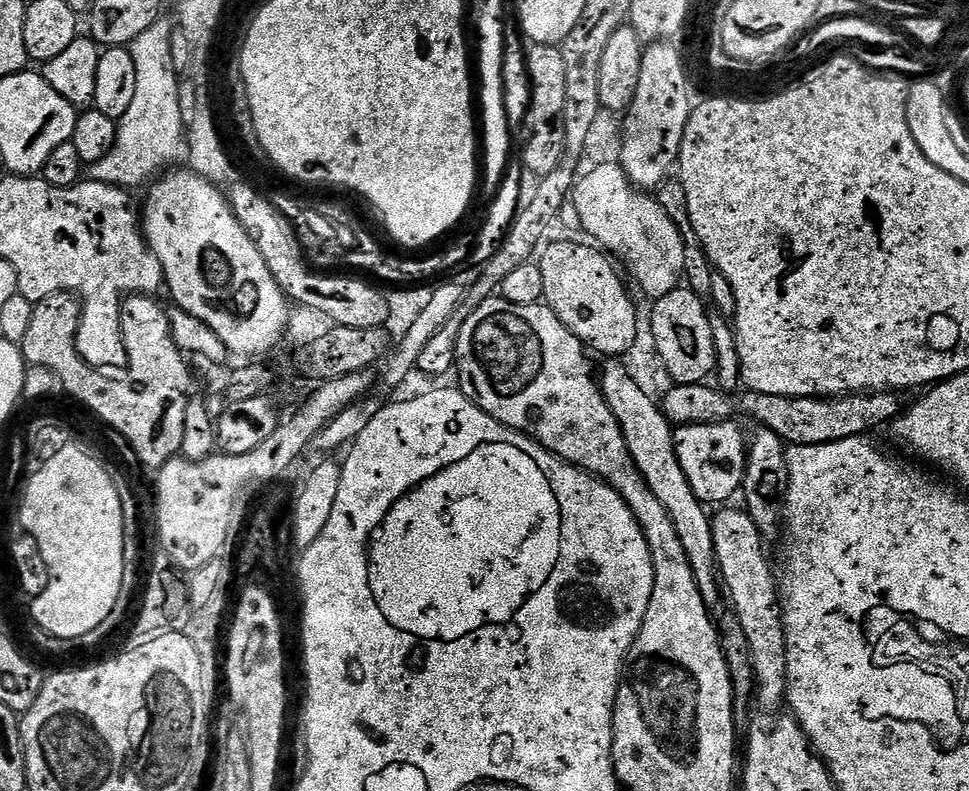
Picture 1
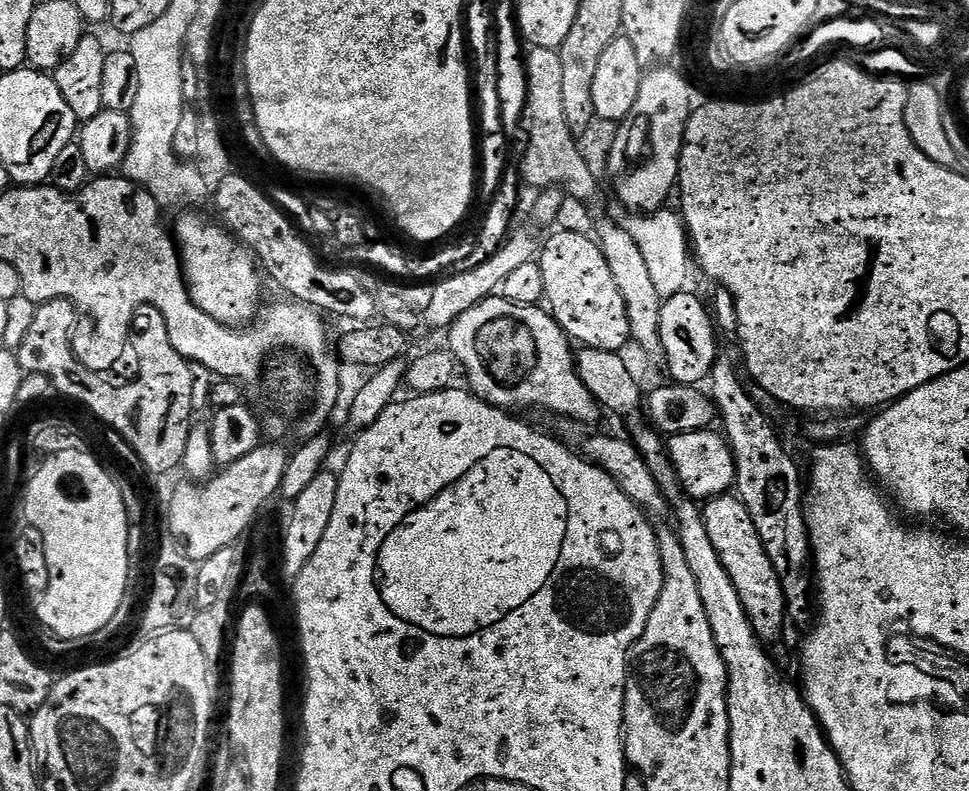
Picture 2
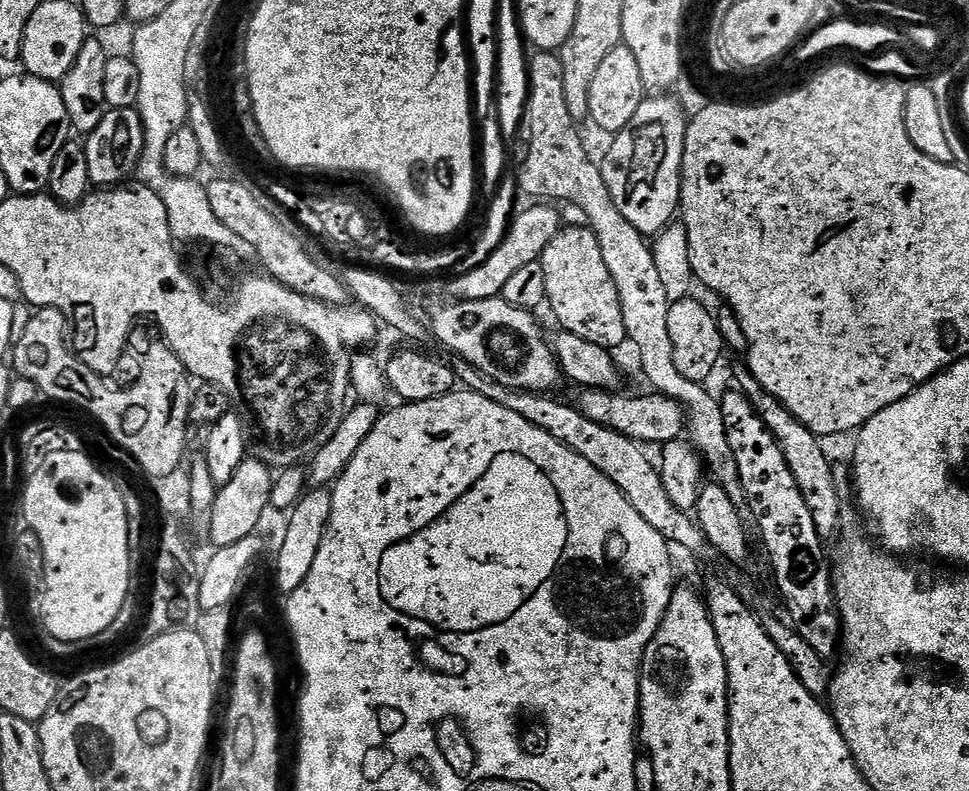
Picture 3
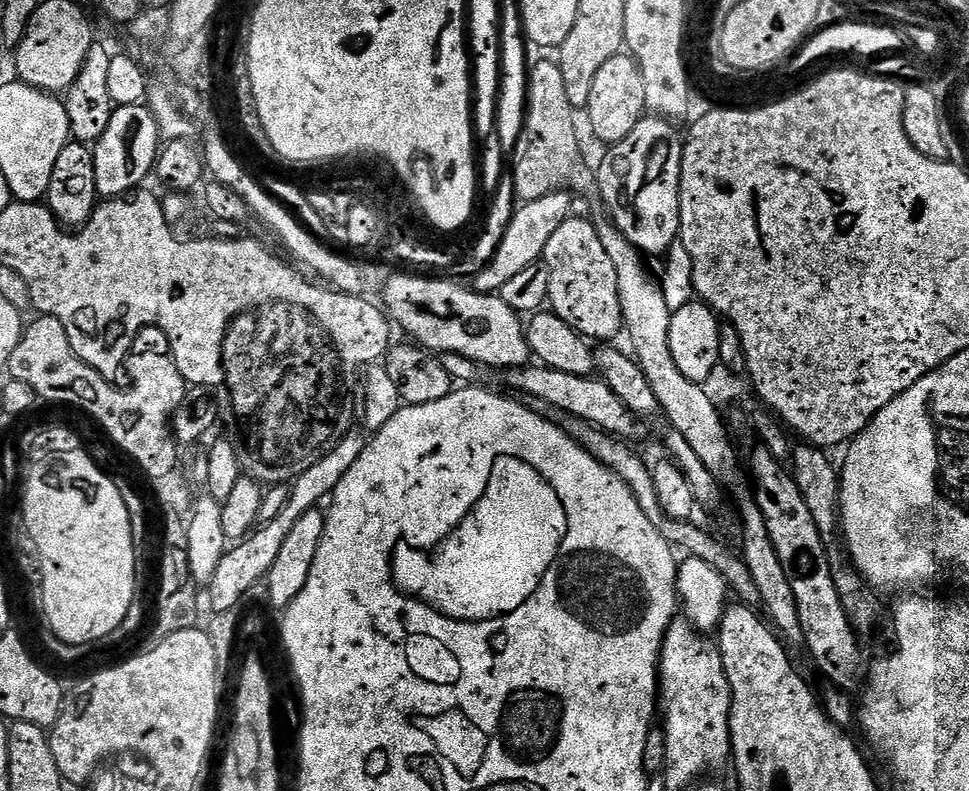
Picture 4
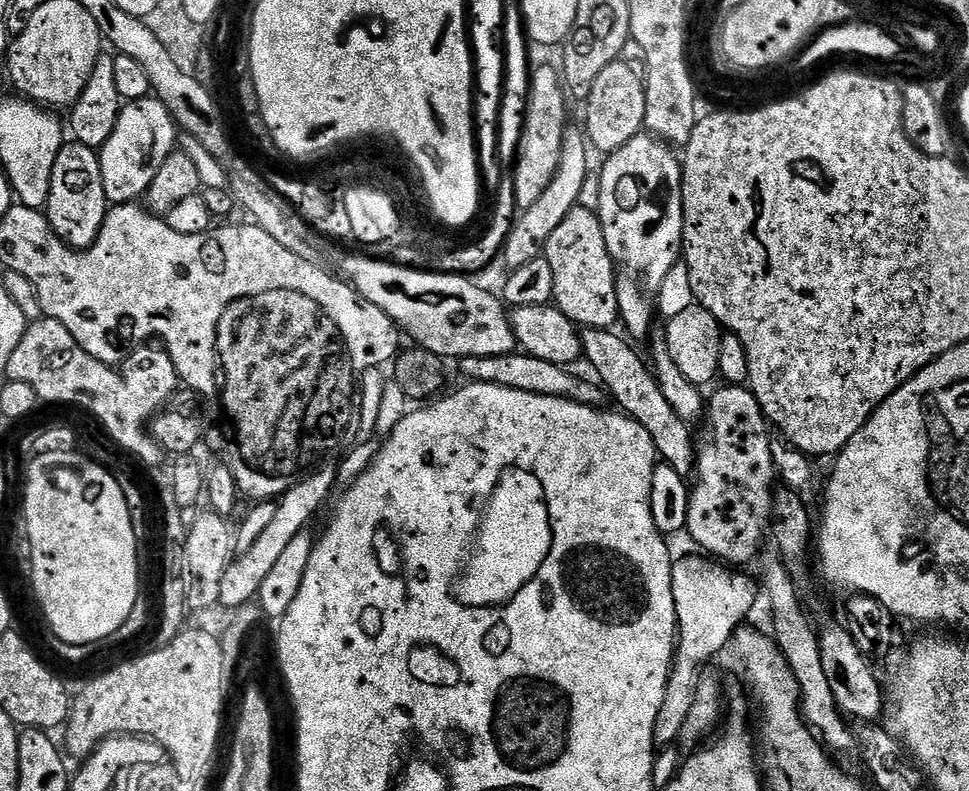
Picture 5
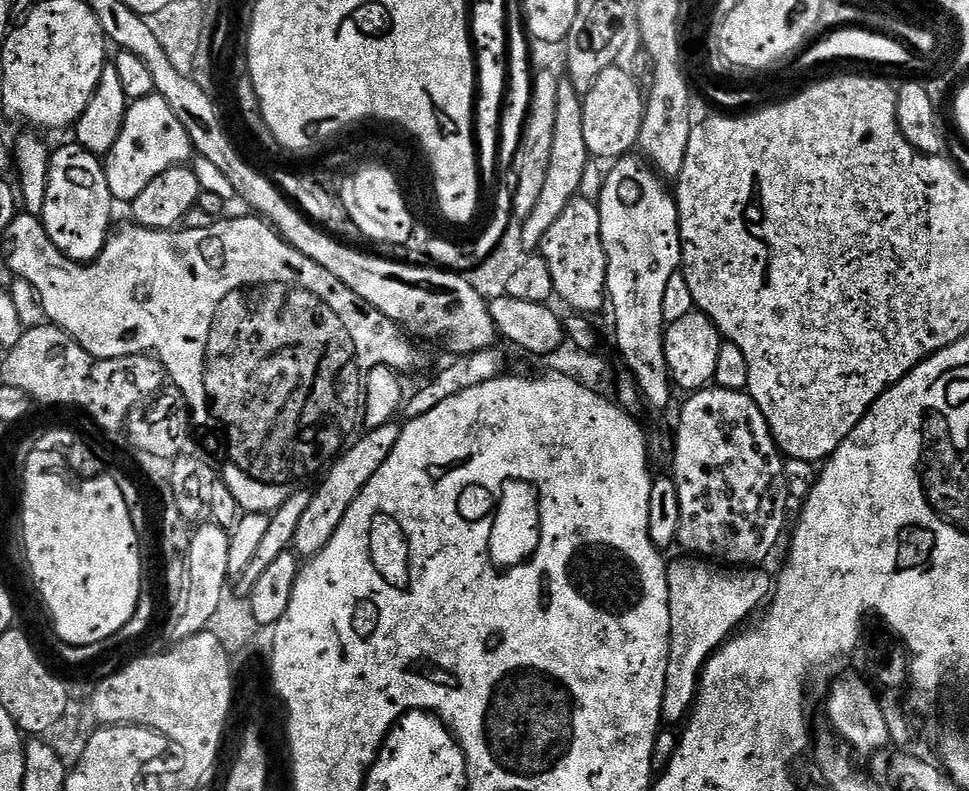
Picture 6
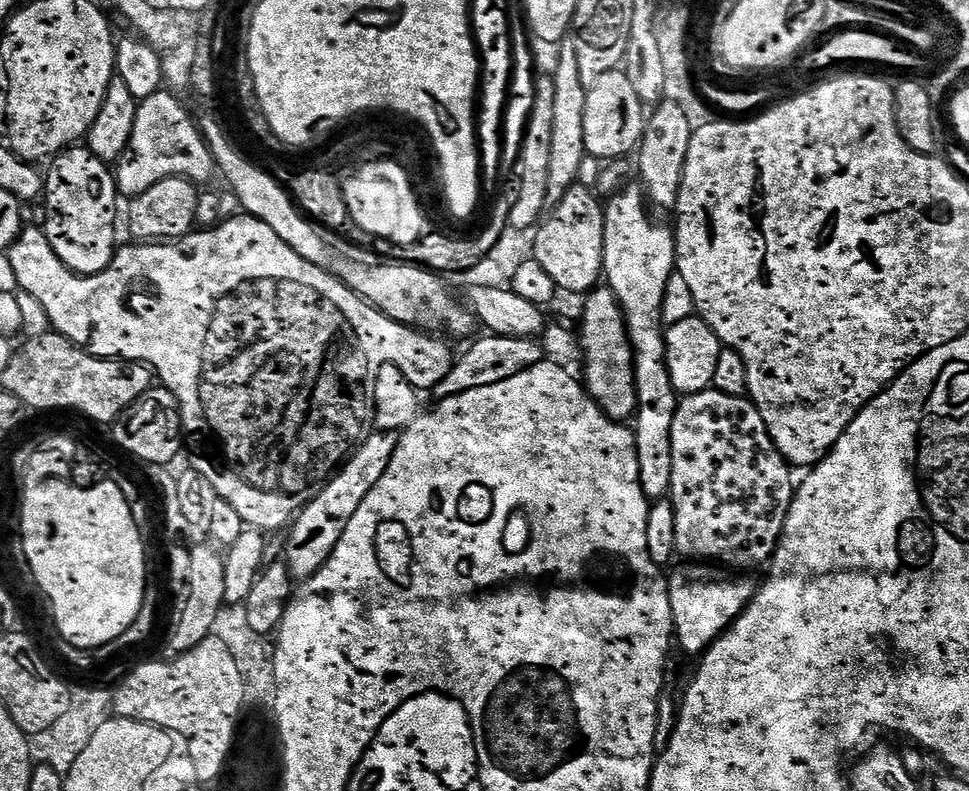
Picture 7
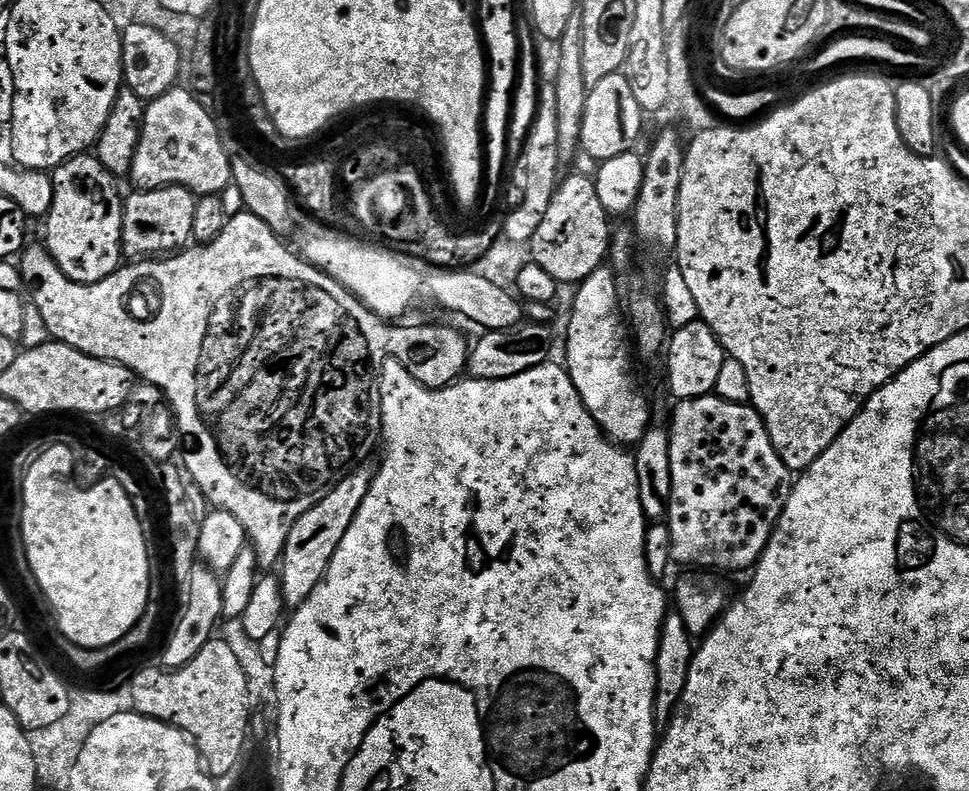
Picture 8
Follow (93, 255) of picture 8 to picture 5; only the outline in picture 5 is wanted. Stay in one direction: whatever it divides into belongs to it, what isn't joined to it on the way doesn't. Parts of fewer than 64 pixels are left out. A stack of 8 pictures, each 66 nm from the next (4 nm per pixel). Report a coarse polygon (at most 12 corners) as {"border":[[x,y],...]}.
{"border":[[65,143],[46,215],[69,248],[92,247],[108,217],[97,149]]}

